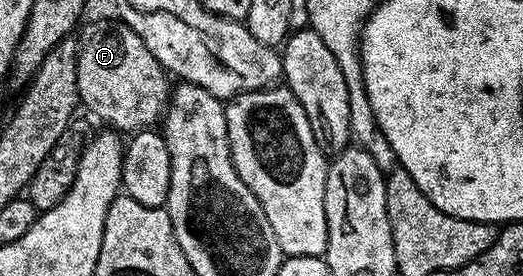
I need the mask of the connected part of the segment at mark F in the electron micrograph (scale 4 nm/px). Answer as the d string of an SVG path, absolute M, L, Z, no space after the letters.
M94 22L91 26L81 27L76 68L81 105L106 122L102 124L118 132L153 127L165 115L172 89L171 79L160 60L148 52L148 44L144 44L144 40L140 40L125 22L114 22Z

